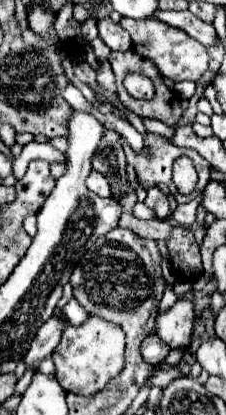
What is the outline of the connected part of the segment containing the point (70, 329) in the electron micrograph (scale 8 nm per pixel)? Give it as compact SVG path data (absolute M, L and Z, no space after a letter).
M90 315L82 325L72 325L70 321L62 321L64 331L58 347L52 353L52 361L56 365L56 379L64 391L72 391L78 395L92 395L106 387L110 379L114 379L124 367L124 333L118 325L104 321L102 317Z

